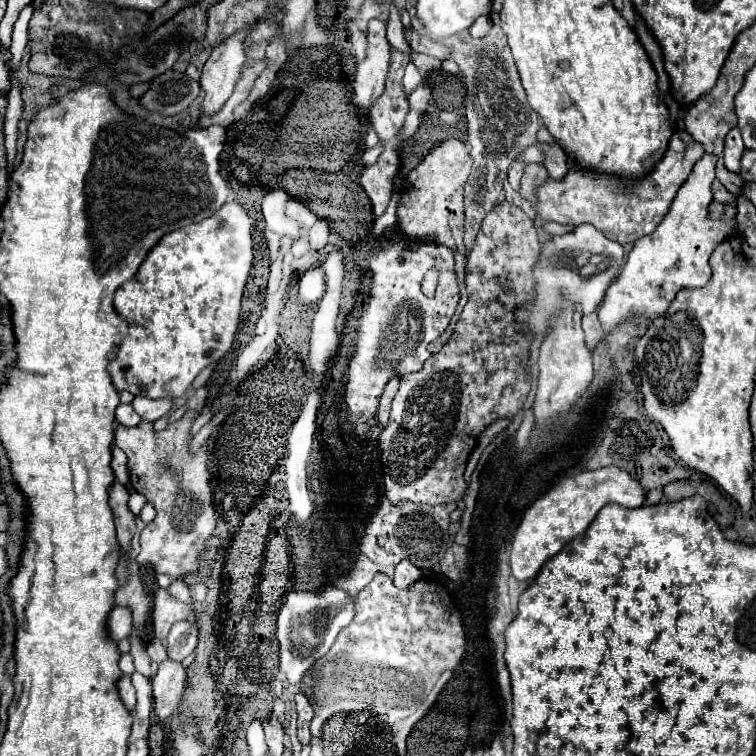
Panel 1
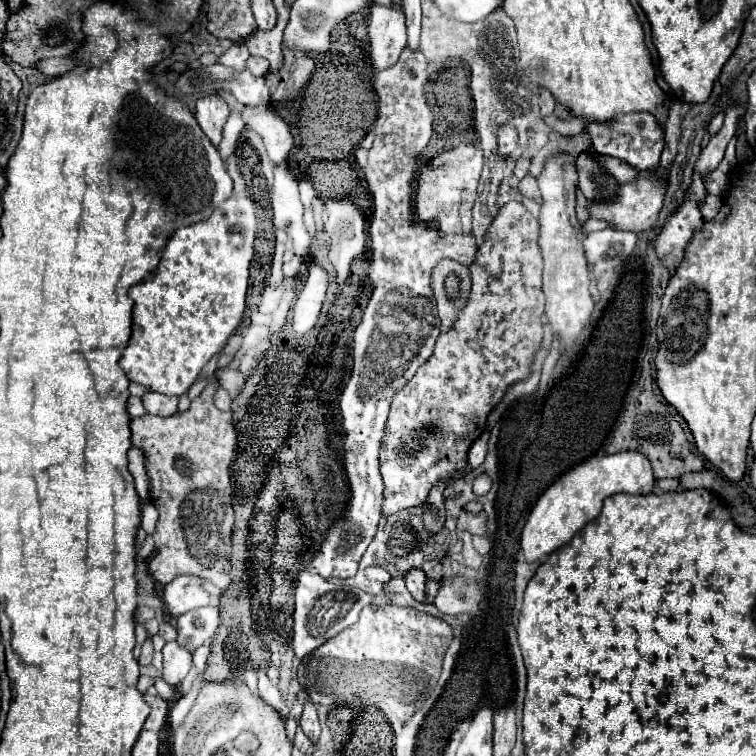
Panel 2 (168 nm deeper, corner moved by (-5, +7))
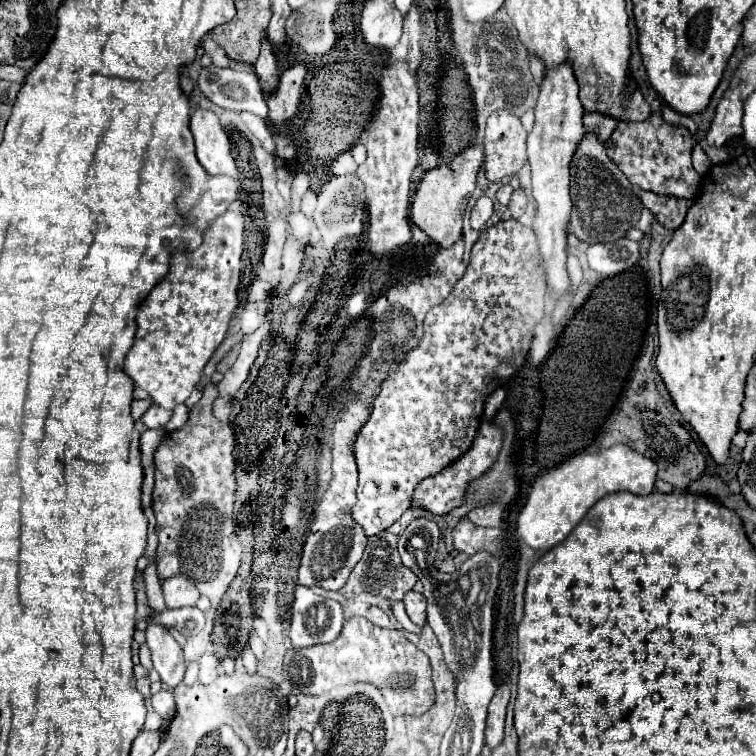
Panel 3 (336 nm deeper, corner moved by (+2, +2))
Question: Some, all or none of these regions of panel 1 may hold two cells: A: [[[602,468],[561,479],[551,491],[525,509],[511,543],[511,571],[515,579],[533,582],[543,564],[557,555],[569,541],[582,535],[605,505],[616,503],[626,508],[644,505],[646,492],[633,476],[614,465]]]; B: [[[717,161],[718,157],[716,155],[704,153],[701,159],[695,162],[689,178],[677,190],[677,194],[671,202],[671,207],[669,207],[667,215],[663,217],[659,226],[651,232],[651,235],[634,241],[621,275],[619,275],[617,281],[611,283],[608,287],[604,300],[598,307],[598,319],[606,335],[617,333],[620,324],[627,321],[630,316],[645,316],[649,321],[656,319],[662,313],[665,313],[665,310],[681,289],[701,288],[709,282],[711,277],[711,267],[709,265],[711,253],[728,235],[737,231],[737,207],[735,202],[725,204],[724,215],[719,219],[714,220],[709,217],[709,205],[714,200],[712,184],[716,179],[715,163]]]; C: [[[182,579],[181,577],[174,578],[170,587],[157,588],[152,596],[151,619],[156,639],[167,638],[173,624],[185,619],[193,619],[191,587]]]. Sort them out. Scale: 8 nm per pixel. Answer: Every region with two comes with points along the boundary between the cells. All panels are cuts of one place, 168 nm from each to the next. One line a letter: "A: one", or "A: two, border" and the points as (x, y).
A: one
B: one
C: two, border (166, 590), (179, 599), (191, 607)

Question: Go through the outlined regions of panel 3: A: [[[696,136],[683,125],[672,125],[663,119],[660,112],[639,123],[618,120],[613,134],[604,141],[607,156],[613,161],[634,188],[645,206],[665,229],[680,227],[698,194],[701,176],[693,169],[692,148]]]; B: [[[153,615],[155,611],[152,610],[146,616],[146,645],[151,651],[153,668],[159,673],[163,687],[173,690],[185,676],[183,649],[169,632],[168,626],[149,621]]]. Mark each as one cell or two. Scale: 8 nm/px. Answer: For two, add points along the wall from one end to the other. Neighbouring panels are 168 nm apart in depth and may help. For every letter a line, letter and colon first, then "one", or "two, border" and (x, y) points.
A: two, border (639, 191), (641, 189), (648, 190), (656, 194), (691, 200)
B: one

